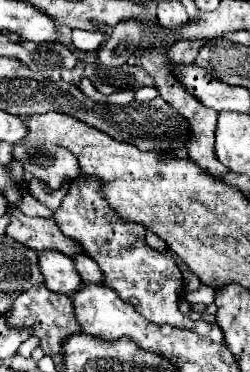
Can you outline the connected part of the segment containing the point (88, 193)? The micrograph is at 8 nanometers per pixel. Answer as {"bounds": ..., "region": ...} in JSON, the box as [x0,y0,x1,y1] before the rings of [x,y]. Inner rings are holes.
{"bounds":[54,180,224,342],"region":[[[76,180],[70,184],[60,208],[54,212],[54,220],[60,226],[60,230],[78,242],[92,260],[102,268],[104,282],[118,292],[118,296],[126,302],[130,302],[146,320],[152,324],[172,324],[178,328],[186,328],[192,332],[198,332],[200,336],[212,340],[212,342],[224,342],[222,330],[216,324],[208,324],[204,320],[194,322],[188,317],[182,316],[178,310],[178,300],[182,300],[184,278],[174,260],[156,254],[146,240],[144,240],[144,228],[136,224],[122,222],[122,218],[114,216],[110,208],[106,206],[106,200],[100,192],[98,180]]]}

